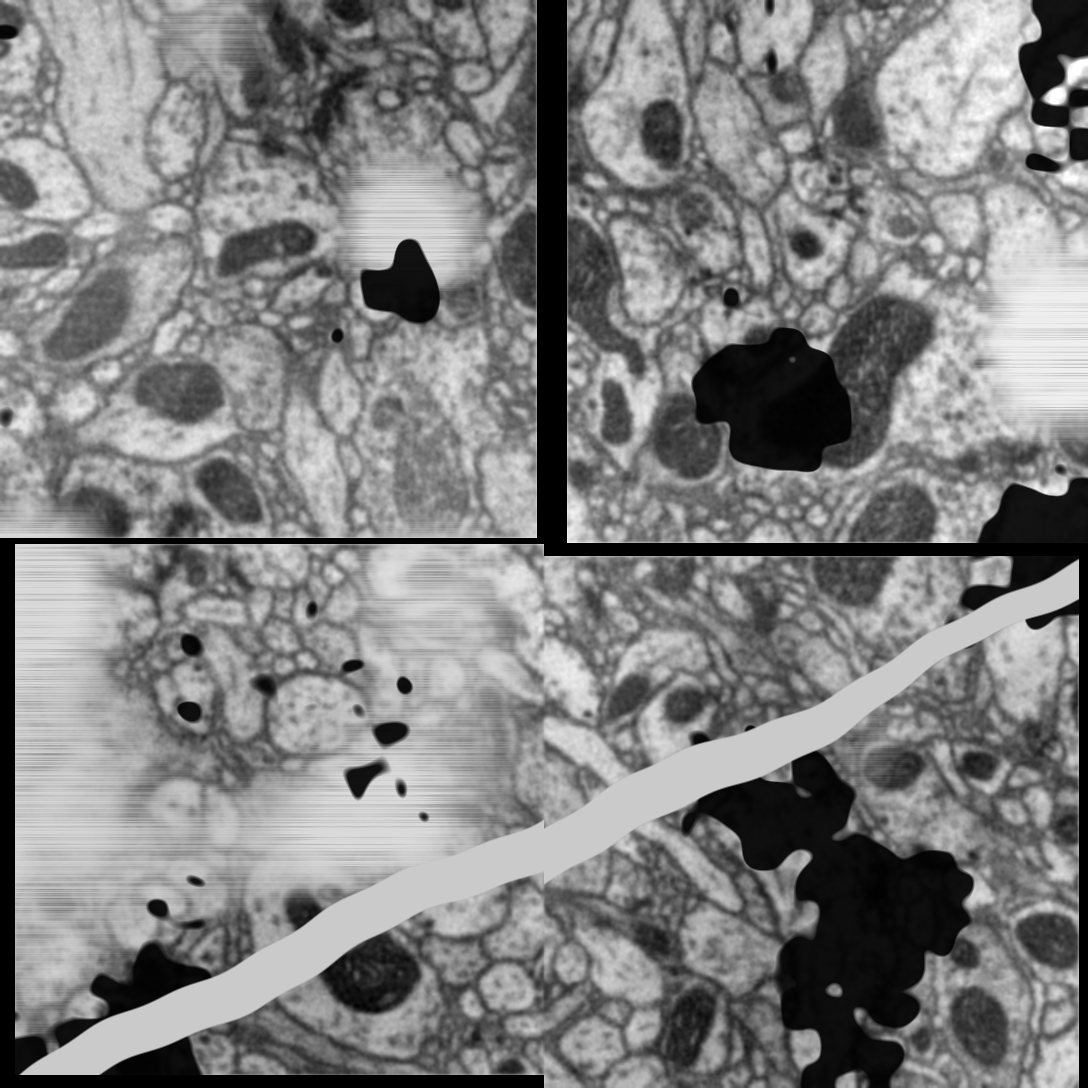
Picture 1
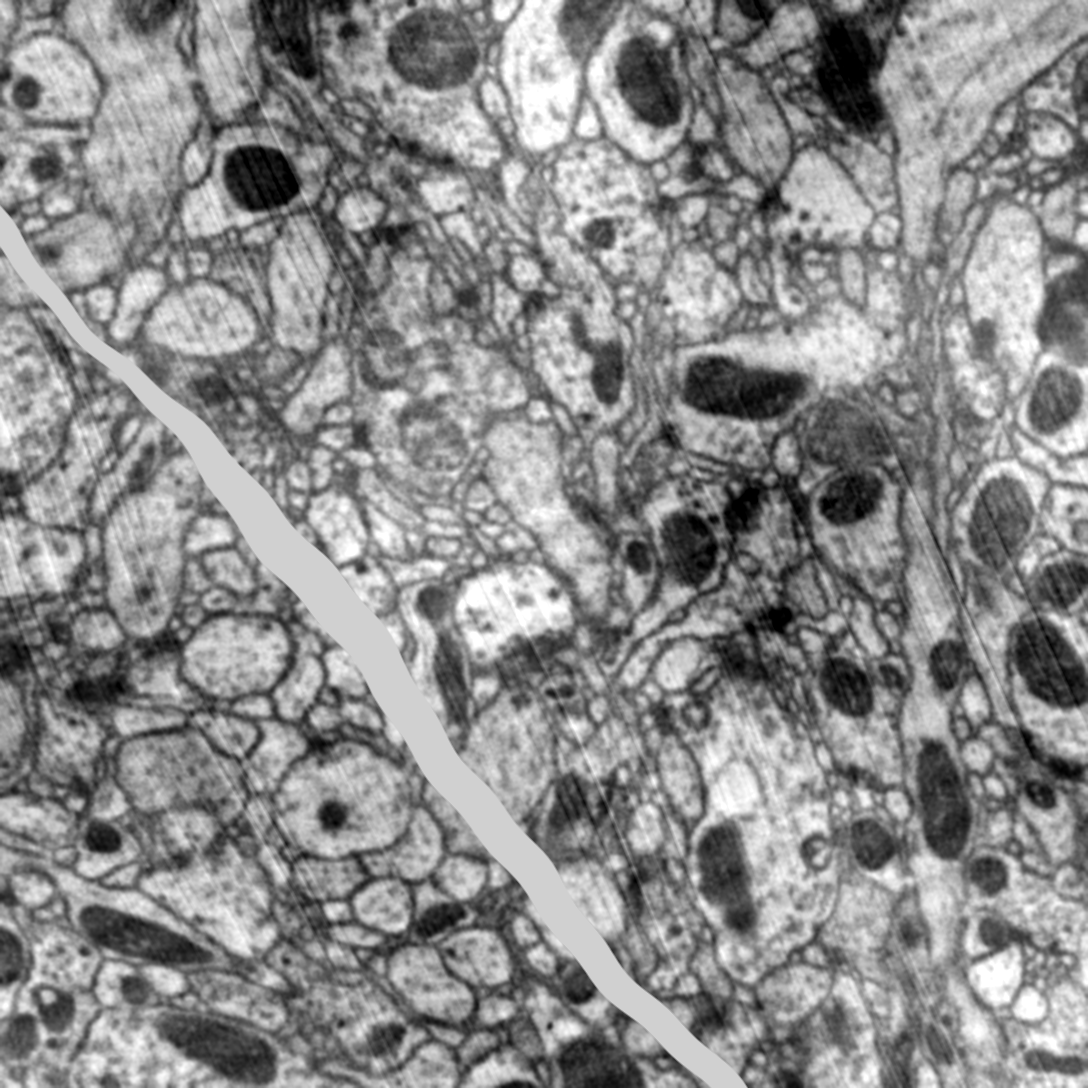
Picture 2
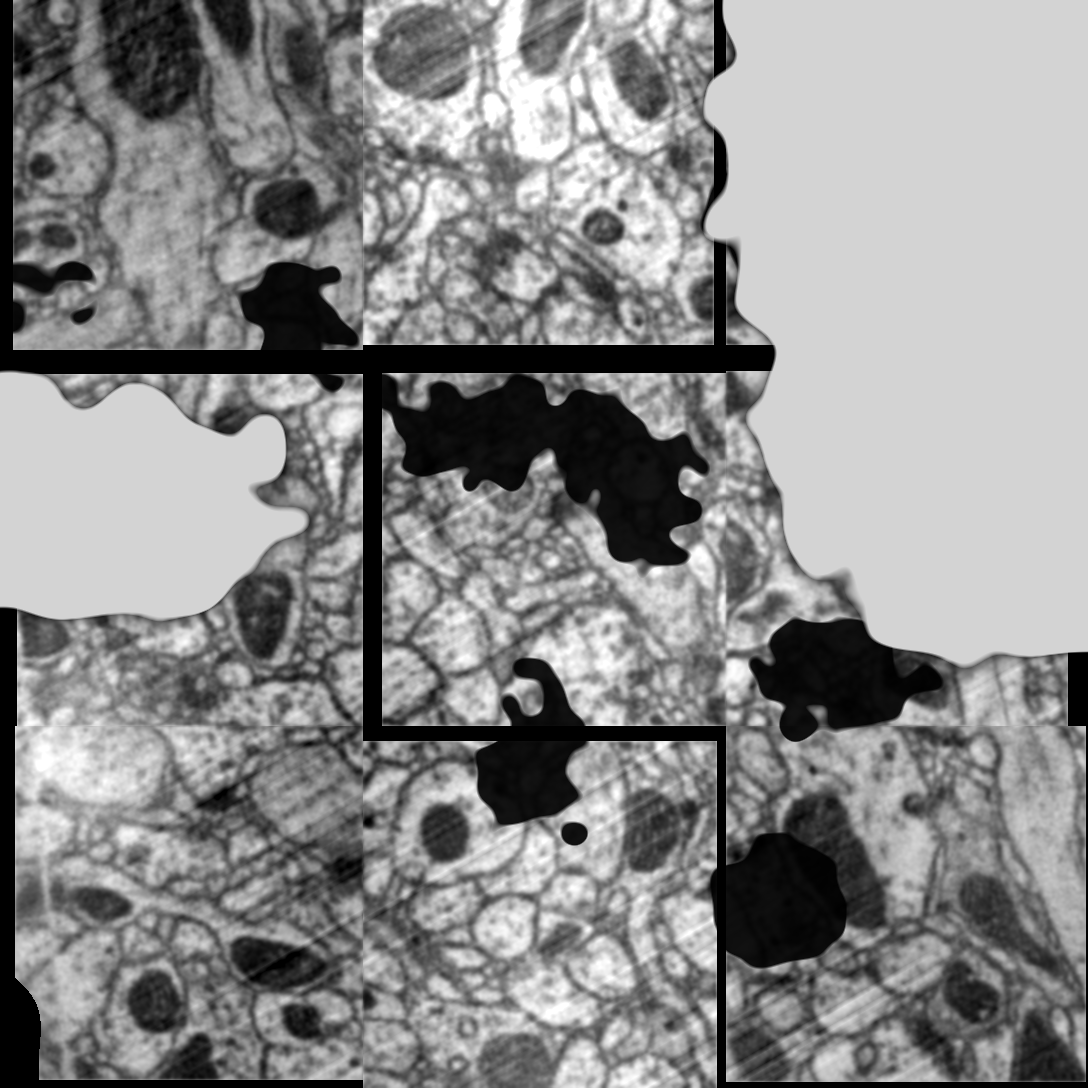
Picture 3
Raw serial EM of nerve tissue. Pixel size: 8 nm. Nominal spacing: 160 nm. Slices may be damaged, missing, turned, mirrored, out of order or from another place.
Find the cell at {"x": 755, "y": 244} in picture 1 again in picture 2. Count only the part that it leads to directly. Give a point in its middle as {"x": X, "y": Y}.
{"x": 758, "y": 294}

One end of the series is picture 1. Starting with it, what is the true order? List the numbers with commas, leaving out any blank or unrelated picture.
1, 2, 3

